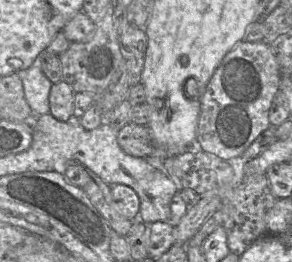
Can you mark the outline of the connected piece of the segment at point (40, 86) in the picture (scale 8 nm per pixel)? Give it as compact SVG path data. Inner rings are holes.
M39 58L31 67L19 72L25 99L36 115L50 113L49 94L53 83L41 70Z

